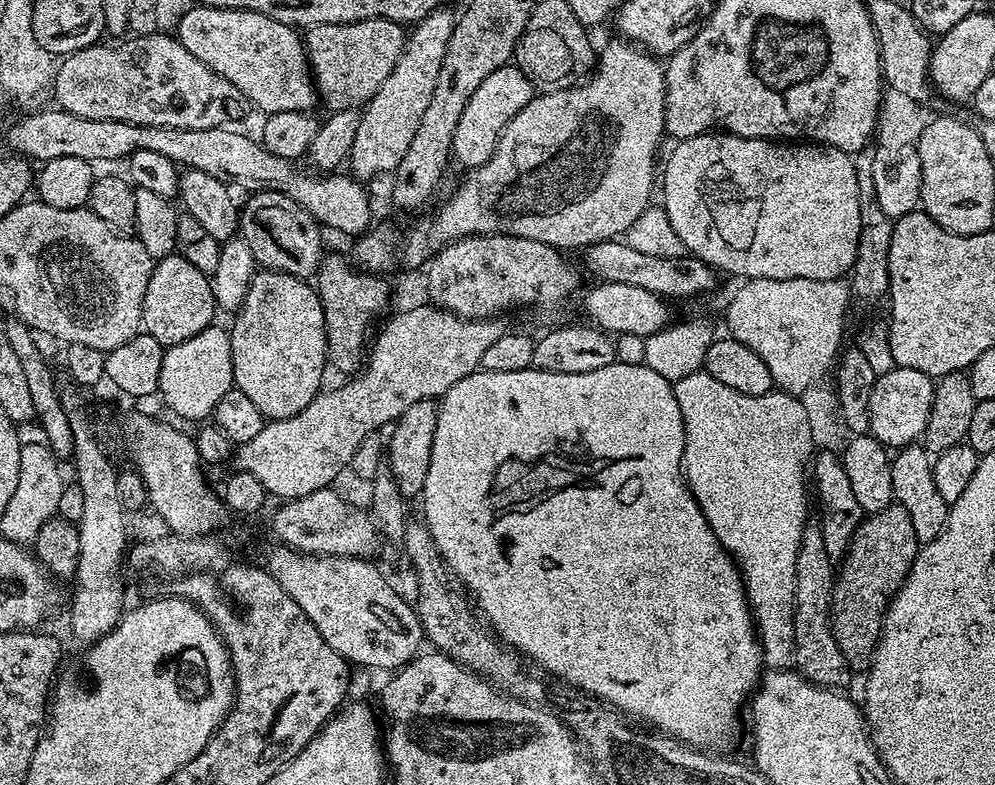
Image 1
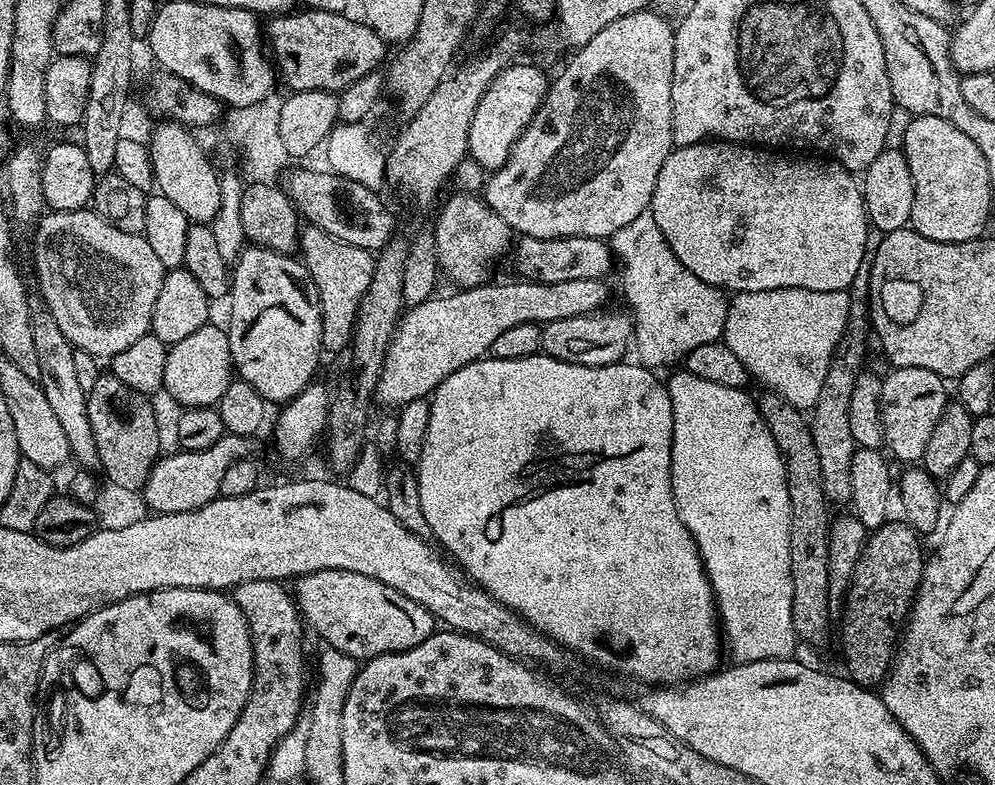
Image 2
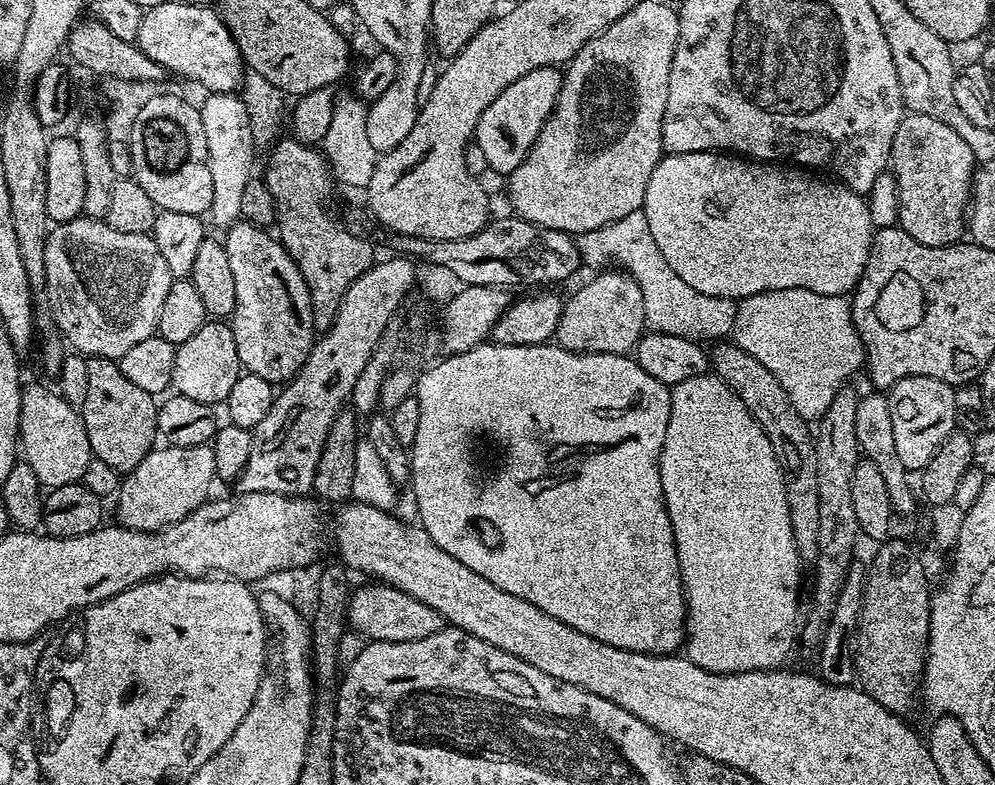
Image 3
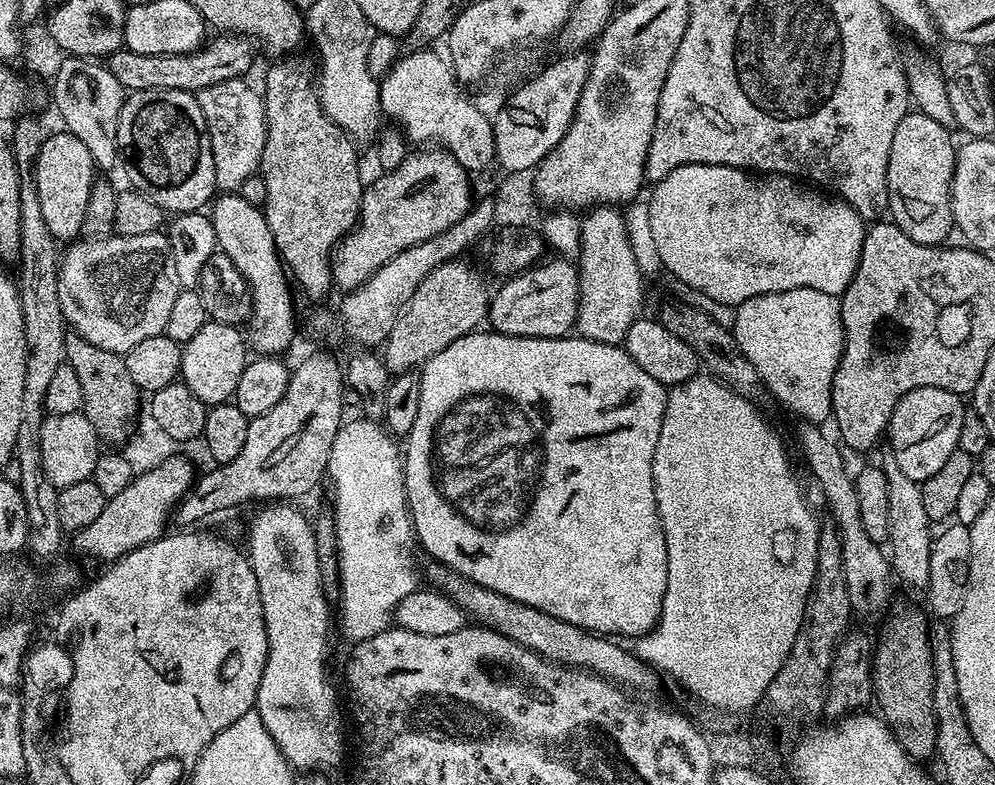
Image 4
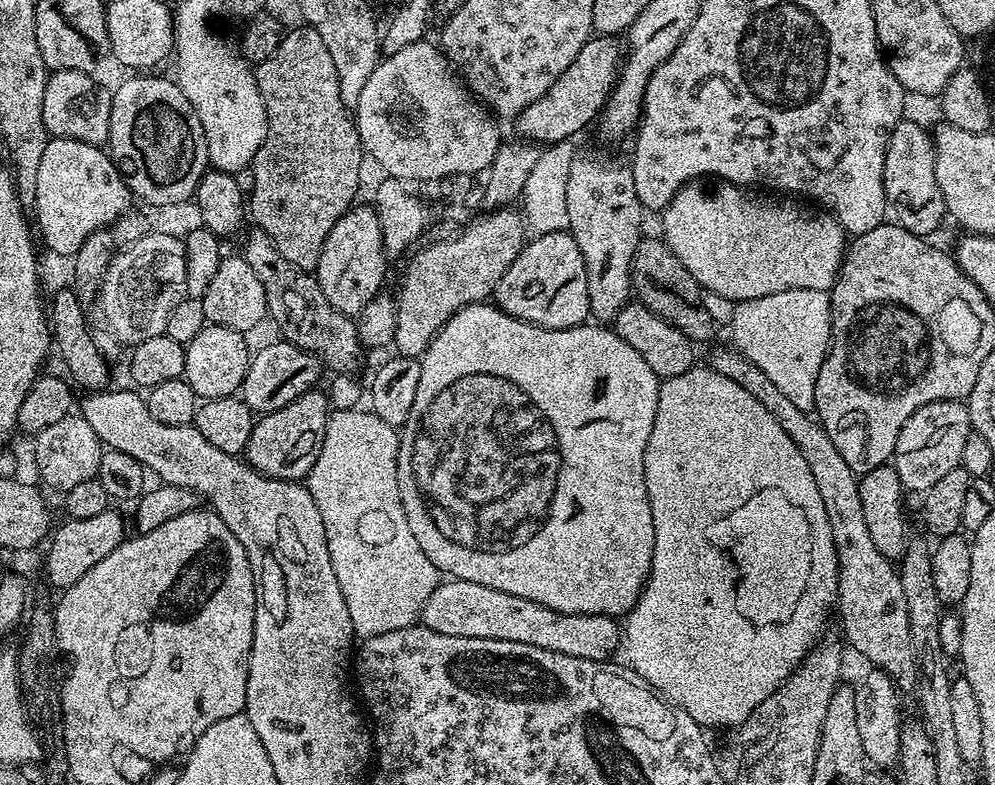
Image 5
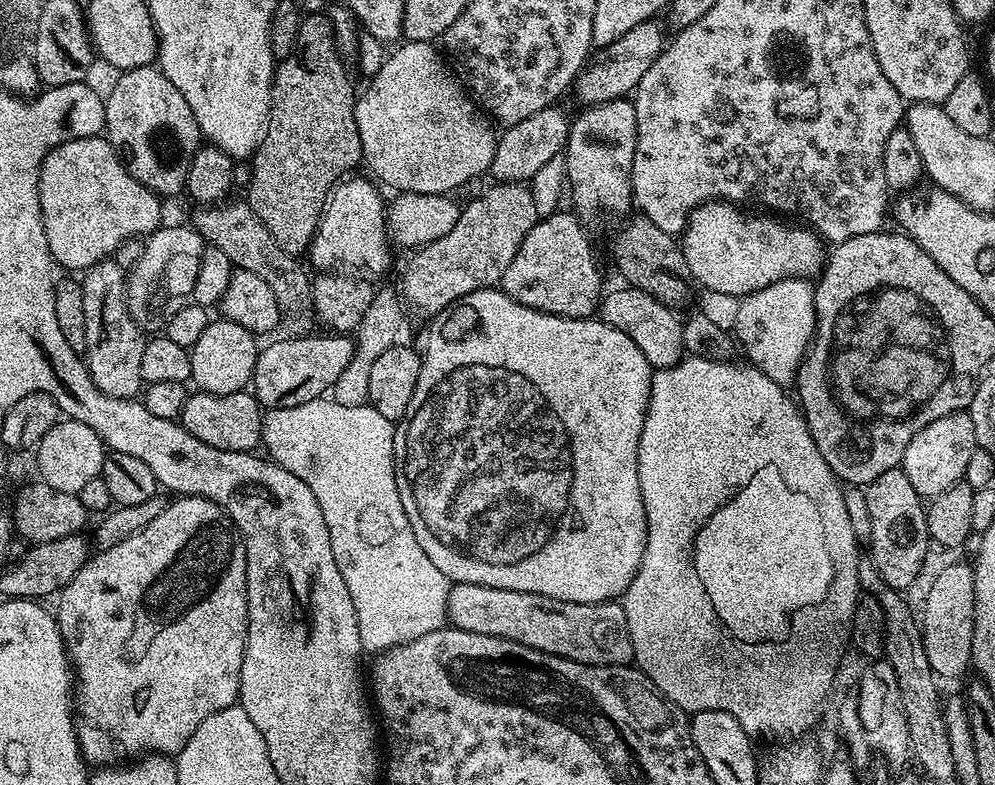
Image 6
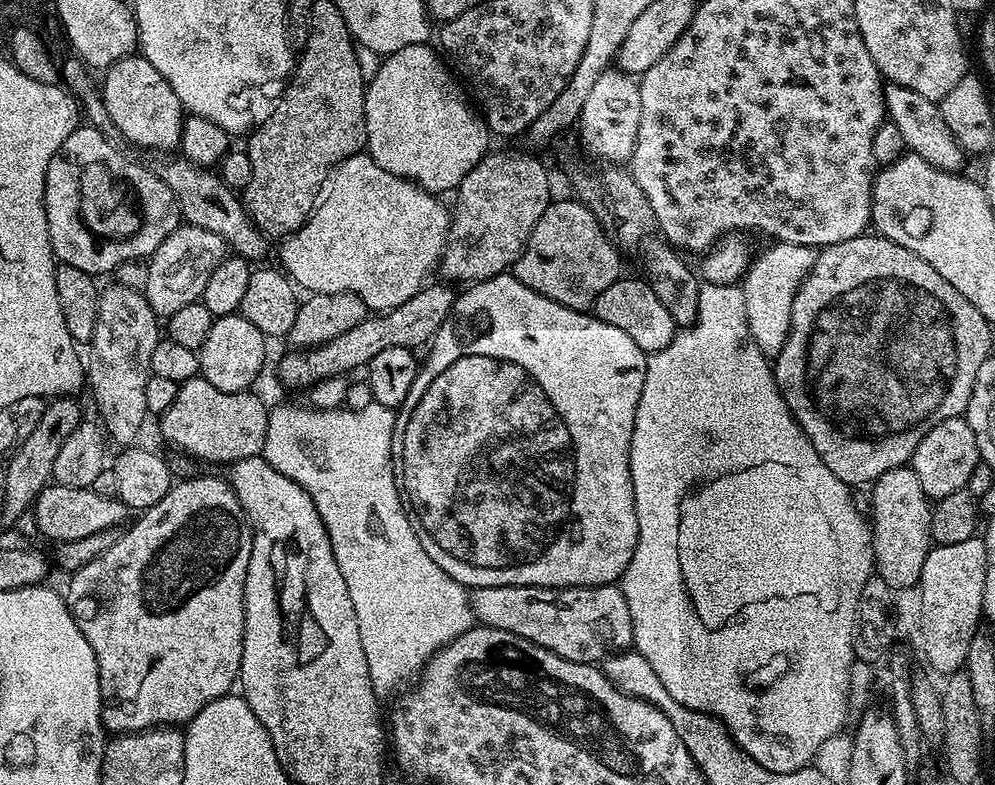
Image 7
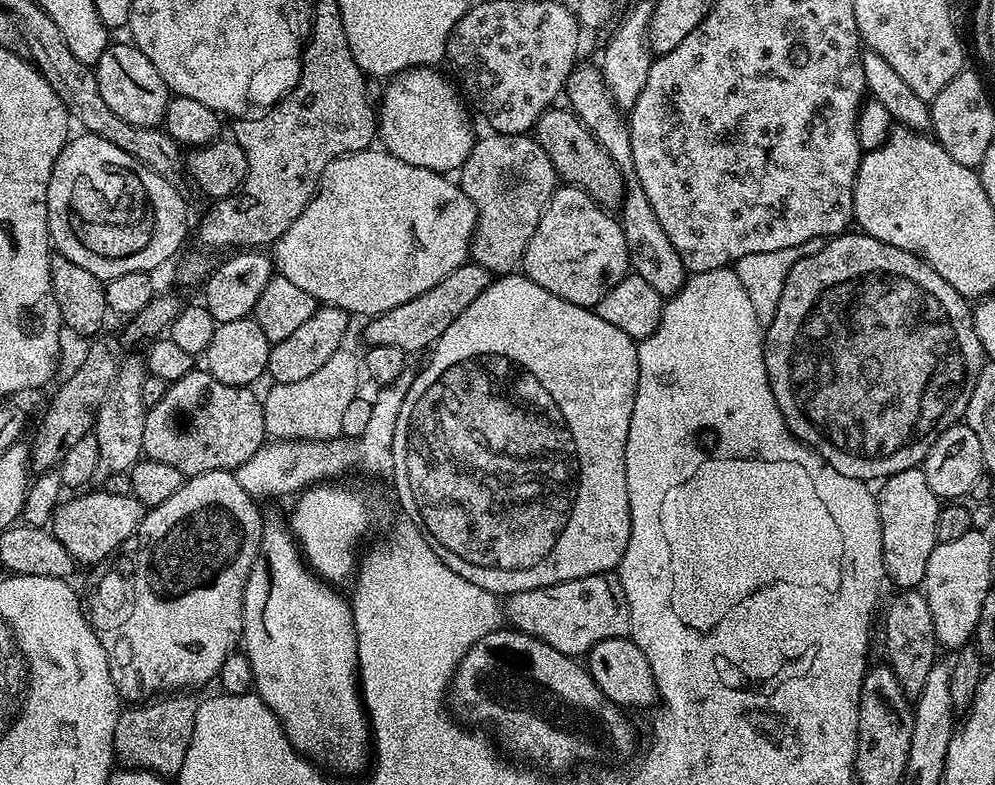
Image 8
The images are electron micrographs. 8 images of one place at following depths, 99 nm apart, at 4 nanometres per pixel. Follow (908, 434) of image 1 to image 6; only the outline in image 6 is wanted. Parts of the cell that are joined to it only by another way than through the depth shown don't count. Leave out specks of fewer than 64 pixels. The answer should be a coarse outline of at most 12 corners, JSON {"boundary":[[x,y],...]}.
{"boundary":[[971,415],[910,438],[902,467],[920,497],[963,481],[977,446]]}

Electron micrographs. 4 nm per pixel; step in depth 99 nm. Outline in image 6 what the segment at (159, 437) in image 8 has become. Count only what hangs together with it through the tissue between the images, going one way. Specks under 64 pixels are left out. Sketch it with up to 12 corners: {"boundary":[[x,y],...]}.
{"boundary":[[248,390],[193,391],[178,423],[218,450],[252,452],[262,409]]}

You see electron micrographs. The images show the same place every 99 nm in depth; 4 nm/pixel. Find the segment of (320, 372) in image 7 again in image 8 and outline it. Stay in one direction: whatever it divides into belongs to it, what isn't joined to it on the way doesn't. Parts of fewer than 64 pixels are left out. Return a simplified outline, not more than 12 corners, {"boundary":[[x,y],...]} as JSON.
{"boundary":[[469,262],[373,316],[365,345],[406,354],[437,338],[490,286]]}

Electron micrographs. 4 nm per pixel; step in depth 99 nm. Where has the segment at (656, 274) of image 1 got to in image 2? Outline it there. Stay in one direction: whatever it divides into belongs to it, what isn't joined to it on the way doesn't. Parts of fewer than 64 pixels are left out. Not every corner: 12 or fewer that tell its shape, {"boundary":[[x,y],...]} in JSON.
{"boundary":[[520,236],[517,277],[539,284],[604,280],[614,266],[599,236]]}

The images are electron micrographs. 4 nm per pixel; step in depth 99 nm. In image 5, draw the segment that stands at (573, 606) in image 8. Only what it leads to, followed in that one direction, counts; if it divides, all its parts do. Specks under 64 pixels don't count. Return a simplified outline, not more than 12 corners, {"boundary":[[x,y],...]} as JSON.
{"boundary":[[445,579],[424,605],[438,634],[522,642],[601,662],[622,648],[608,616],[562,614]]}

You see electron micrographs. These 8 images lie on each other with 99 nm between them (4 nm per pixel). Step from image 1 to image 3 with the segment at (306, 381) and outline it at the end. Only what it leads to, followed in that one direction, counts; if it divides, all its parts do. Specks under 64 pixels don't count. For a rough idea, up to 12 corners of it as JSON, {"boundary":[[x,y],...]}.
{"boundary":[[241,219],[222,243],[241,369],[280,386],[317,330],[304,275]]}

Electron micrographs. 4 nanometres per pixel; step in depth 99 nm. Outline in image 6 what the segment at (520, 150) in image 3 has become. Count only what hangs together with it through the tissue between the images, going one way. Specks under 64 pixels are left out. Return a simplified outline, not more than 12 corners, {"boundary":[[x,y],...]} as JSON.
{"boundary":[[659,19],[634,26],[580,69],[581,105],[635,93],[666,47]]}

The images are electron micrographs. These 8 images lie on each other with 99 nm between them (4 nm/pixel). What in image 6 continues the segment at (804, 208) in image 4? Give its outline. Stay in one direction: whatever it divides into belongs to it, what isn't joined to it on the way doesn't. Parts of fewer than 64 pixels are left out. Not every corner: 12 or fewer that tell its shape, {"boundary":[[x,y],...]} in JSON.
{"boundary":[[727,200],[688,213],[682,247],[701,289],[743,298],[819,277],[811,228]]}

